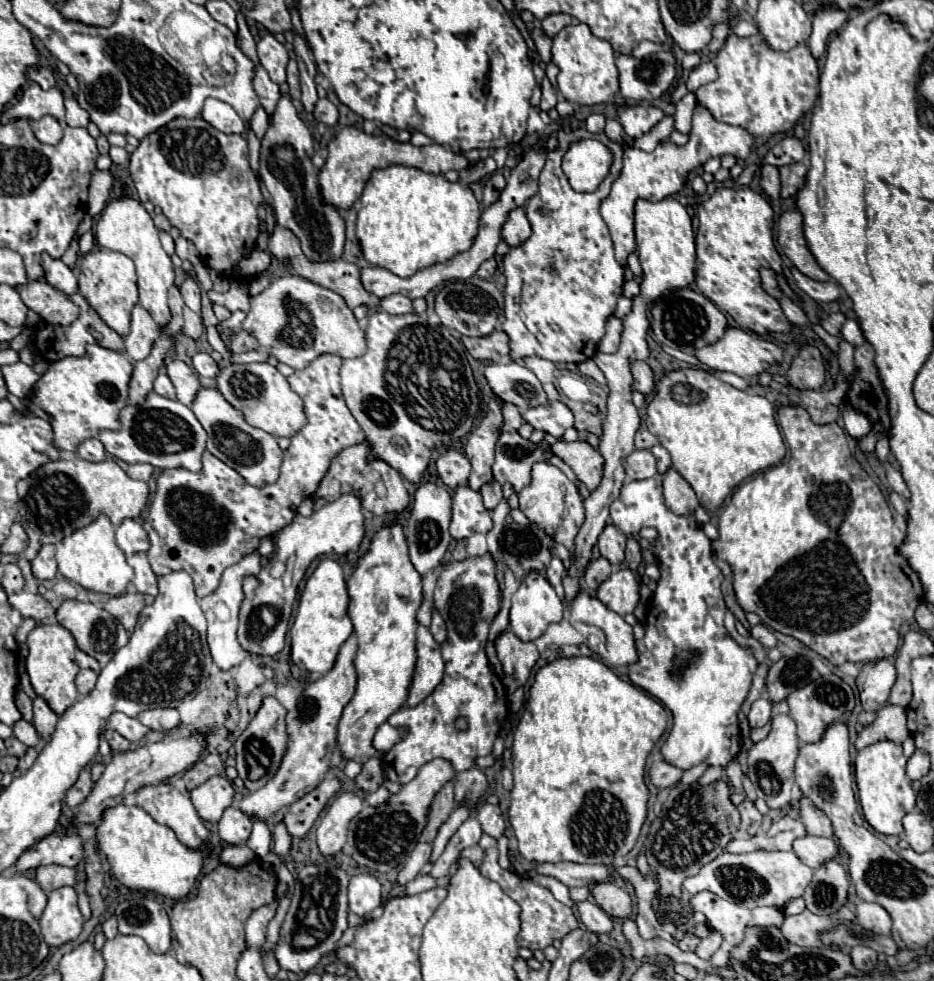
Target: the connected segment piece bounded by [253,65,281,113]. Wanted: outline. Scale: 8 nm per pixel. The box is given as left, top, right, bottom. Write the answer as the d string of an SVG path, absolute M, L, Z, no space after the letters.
M255 65L255 77L253 77L253 87L255 87L255 93L259 95L259 101L263 105L263 109L267 113L273 113L281 93L279 93L279 87L269 79L267 71L263 69L263 65Z

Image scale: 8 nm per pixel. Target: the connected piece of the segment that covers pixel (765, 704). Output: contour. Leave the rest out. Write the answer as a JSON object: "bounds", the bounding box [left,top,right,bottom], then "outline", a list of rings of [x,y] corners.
{"bounds":[749,697,771,727],"outline":[[[761,697],[757,699],[753,705],[751,705],[751,711],[749,711],[749,725],[751,727],[763,727],[769,717],[771,717],[771,701],[767,697]]]}

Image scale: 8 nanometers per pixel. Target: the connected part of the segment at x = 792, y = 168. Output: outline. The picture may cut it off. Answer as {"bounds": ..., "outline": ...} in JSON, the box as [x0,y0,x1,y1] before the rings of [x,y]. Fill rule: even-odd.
{"bounds":[781,163,807,197],"outline":[[[793,163],[793,165],[783,165],[781,169],[781,197],[793,197],[803,185],[805,185],[805,173],[807,167],[803,163]]]}

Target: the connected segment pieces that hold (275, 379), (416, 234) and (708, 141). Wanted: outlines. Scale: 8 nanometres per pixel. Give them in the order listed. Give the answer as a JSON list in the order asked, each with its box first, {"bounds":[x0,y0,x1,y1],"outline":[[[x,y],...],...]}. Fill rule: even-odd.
[{"bounds":[215,363,307,437],"outline":[[[267,363],[227,365],[215,377],[215,385],[235,409],[241,409],[249,425],[263,429],[273,437],[293,437],[293,433],[297,433],[307,421],[303,413],[303,401],[299,399],[297,393],[289,389],[287,379],[273,365]]]},{"bounds":[357,165,481,277],"outline":[[[389,165],[373,171],[361,195],[361,209],[357,213],[357,239],[363,255],[371,265],[389,269],[399,277],[411,277],[417,269],[431,267],[441,261],[449,261],[453,255],[467,251],[477,237],[481,217],[481,205],[473,191],[463,183],[451,183],[443,175],[425,173],[415,167]]]},{"bounds":[601,105,753,265],"outline":[[[703,105],[695,107],[693,123],[689,131],[689,141],[685,145],[672,143],[659,144],[653,153],[645,153],[634,146],[626,147],[623,153],[623,169],[619,177],[611,185],[611,193],[601,201],[601,217],[609,227],[615,257],[621,265],[627,263],[627,255],[635,251],[635,235],[633,235],[633,205],[639,197],[649,201],[661,201],[669,195],[675,195],[685,185],[689,173],[697,171],[709,157],[733,155],[737,159],[745,159],[753,151],[753,135],[747,129],[733,127],[727,123],[715,121],[715,117]]]}]

